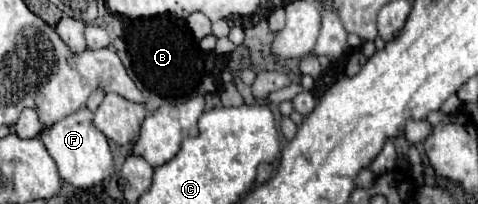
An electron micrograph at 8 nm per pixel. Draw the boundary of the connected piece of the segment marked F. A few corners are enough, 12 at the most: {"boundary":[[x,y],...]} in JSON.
{"boundary":[[81,108],[39,138],[59,176],[89,188],[113,172],[105,134]]}

